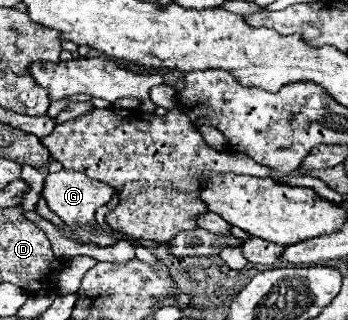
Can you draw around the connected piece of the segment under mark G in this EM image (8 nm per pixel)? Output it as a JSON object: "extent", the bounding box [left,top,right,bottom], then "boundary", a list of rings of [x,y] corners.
{"extent":[43,169,113,227],"boundary":[[[61,169],[57,173],[49,173],[45,177],[45,187],[43,187],[43,199],[47,201],[49,209],[59,215],[63,219],[63,223],[75,227],[75,225],[89,225],[89,223],[95,223],[95,211],[109,203],[109,199],[113,197],[113,189],[107,187],[105,183],[99,183],[91,177],[87,177],[85,173],[79,173],[79,171],[67,171],[67,169]]]}

